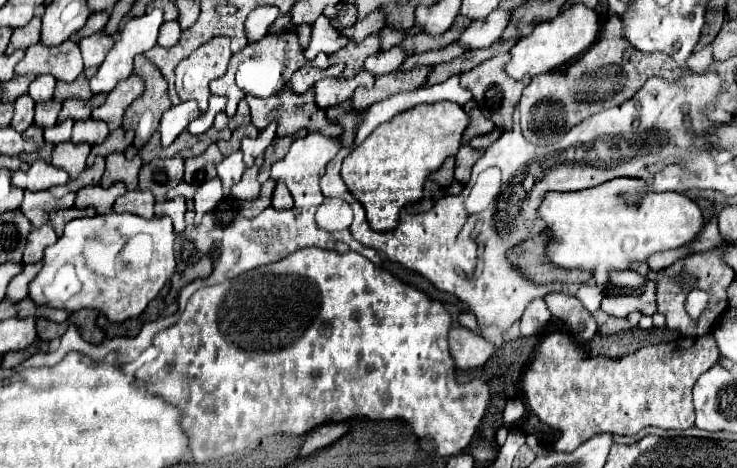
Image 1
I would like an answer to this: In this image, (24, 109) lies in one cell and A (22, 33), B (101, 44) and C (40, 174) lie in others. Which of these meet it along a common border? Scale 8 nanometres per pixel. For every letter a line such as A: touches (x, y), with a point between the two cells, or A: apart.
A: apart
B: apart
C: apart

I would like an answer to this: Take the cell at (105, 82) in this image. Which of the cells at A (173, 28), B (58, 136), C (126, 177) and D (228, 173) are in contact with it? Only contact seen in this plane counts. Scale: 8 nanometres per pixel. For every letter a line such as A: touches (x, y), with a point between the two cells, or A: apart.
A: touches (158, 32)
B: apart
C: apart
D: apart

